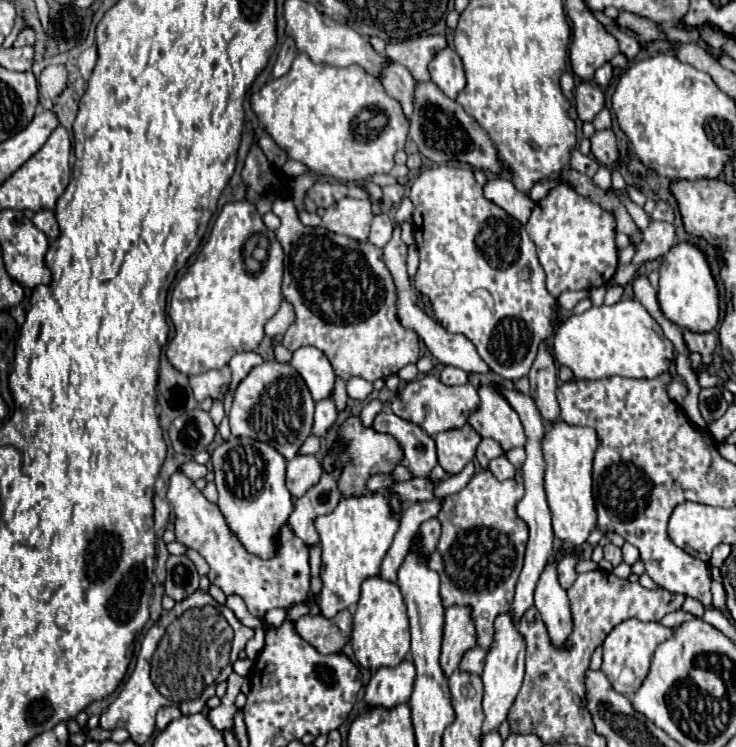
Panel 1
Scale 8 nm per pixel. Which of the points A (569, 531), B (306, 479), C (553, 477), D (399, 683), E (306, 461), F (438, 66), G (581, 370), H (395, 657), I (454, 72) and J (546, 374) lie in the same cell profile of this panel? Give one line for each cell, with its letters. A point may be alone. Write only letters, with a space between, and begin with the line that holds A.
A C
B E
D
F I
G
H
J

